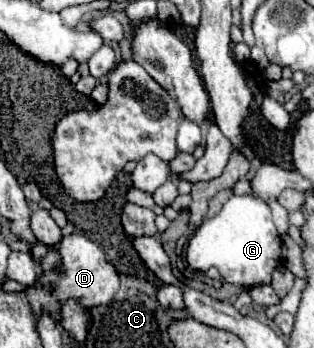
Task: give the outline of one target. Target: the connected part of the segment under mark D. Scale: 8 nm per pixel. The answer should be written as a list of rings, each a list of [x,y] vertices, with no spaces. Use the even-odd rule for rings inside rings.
[[[74,233],[74,235],[68,235],[68,237],[62,239],[58,251],[62,253],[64,271],[62,273],[44,273],[40,277],[40,285],[42,285],[40,289],[28,287],[24,291],[30,299],[30,303],[32,303],[32,311],[36,313],[36,317],[38,317],[40,309],[46,309],[54,319],[58,319],[58,311],[68,299],[76,299],[84,307],[96,307],[96,305],[108,303],[116,295],[116,291],[118,291],[118,273],[106,261],[104,251],[98,249],[96,243],[92,243],[84,235]],[[50,287],[52,287],[52,293],[50,293]]]

